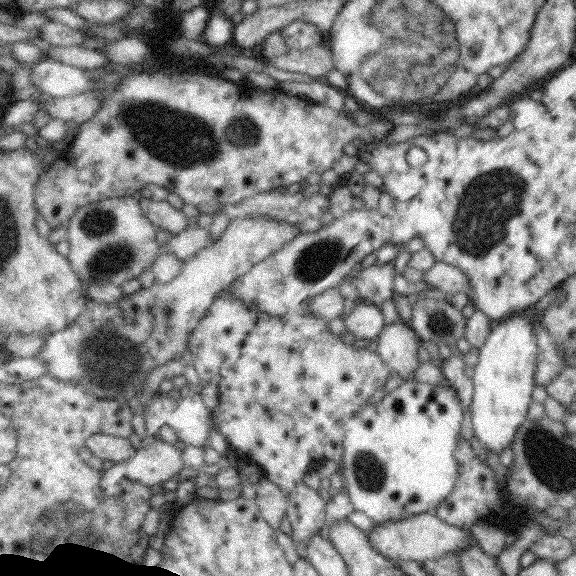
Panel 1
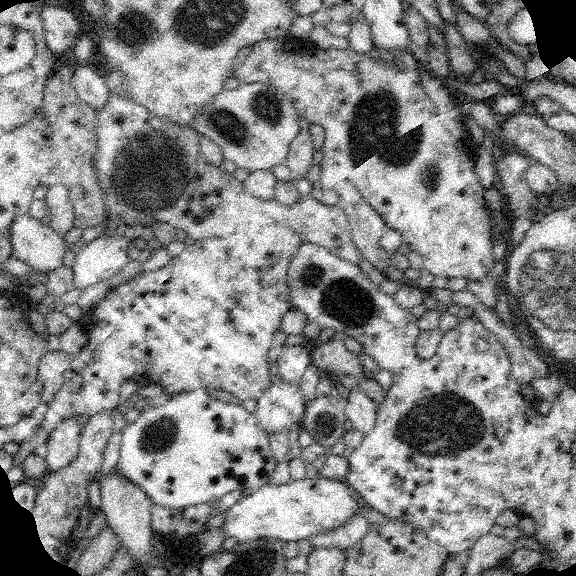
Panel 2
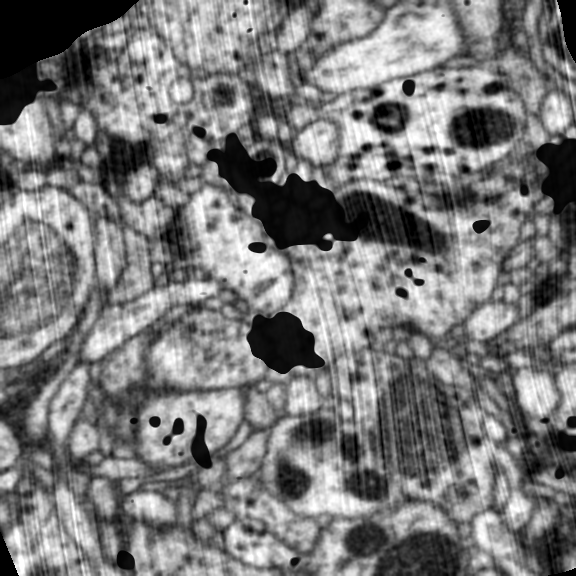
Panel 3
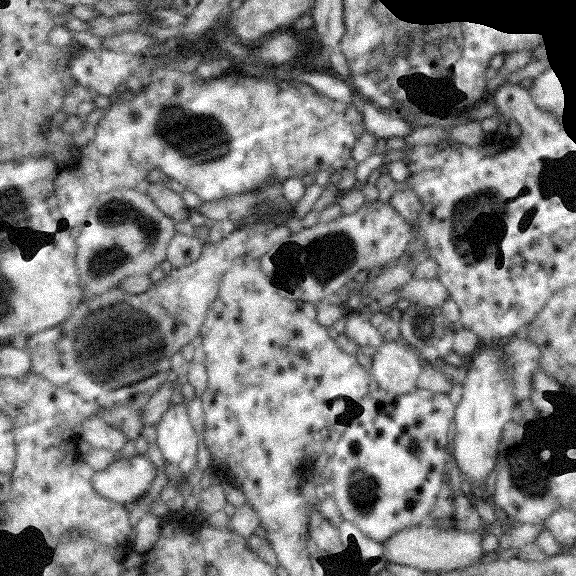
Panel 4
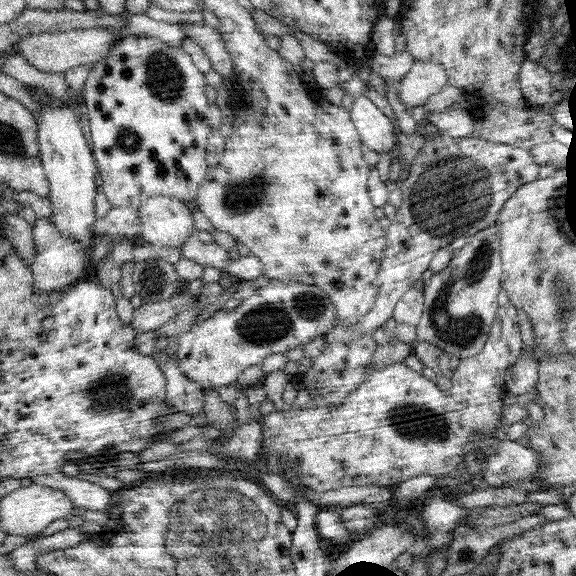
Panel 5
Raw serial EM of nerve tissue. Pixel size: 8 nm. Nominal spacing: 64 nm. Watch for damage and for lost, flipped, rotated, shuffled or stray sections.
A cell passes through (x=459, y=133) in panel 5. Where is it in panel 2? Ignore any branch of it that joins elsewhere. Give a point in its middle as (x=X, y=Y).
(x=59, y=207)

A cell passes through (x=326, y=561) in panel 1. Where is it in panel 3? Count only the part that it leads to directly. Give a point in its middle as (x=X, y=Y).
(x=557, y=115)

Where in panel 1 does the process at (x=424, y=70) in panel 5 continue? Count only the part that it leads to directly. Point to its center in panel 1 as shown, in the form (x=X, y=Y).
(x=152, y=465)

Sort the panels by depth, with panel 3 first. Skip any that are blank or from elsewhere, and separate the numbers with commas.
3, 5, 4, 2, 1

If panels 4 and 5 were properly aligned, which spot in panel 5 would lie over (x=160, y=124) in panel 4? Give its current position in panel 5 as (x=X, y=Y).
(x=450, y=427)

